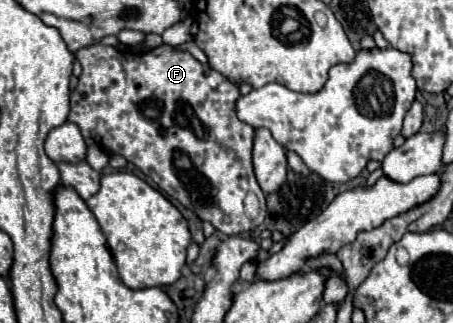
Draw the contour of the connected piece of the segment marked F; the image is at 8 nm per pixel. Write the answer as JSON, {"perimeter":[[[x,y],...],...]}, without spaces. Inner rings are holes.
{"perimeter":[[[97,44],[89,46],[89,50],[79,50],[77,60],[83,72],[71,92],[69,122],[77,124],[81,134],[83,128],[87,128],[89,136],[109,154],[119,154],[127,162],[133,162],[167,196],[179,200],[185,208],[193,210],[201,220],[211,222],[227,236],[243,234],[267,216],[265,194],[253,176],[251,148],[255,130],[237,118],[235,102],[241,94],[233,82],[195,60],[189,52],[171,50],[167,44],[141,54],[123,54],[117,48]],[[249,190],[255,192],[261,206],[259,216],[253,220],[247,218],[243,210],[243,200]]]}

